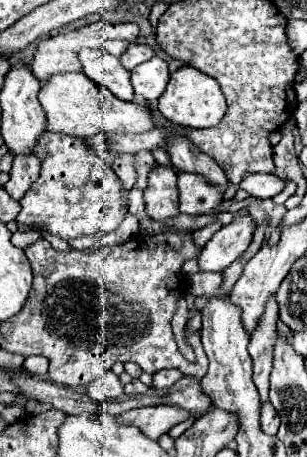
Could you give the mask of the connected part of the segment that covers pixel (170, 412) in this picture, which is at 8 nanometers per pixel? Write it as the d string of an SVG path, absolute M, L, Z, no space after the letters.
M151 405L123 413L125 423L139 427L151 439L159 439L163 433L169 433L173 425L195 417L195 413L187 413L177 405Z

